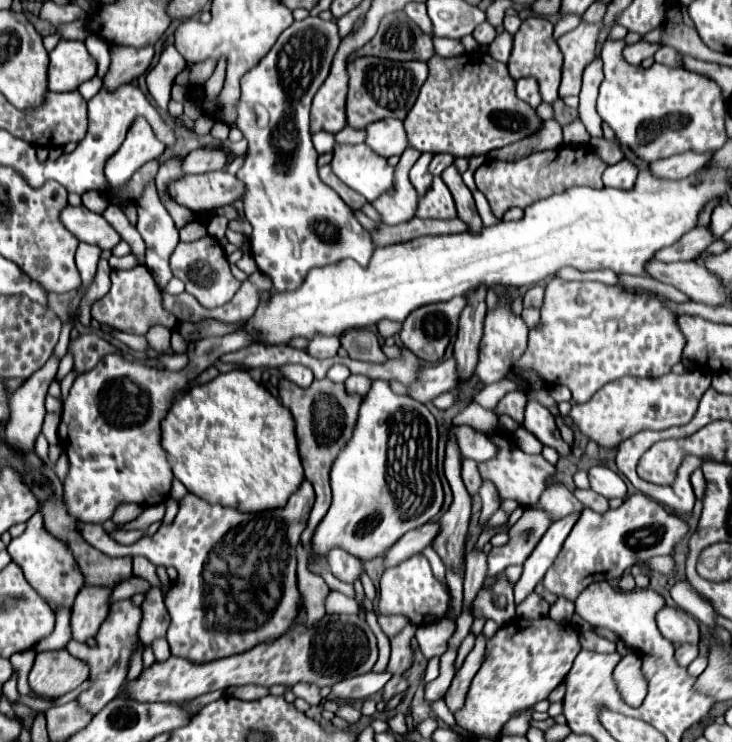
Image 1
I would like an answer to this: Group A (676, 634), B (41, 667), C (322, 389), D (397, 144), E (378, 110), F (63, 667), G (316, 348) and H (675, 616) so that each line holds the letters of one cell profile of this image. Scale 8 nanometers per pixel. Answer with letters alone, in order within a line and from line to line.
A H
B F
C
D
E
G

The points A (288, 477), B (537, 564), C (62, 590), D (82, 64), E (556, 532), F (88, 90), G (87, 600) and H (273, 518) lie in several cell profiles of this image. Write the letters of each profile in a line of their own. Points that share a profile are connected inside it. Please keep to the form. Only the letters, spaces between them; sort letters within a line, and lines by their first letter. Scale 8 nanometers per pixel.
A
B E
C
D
F
G
H

